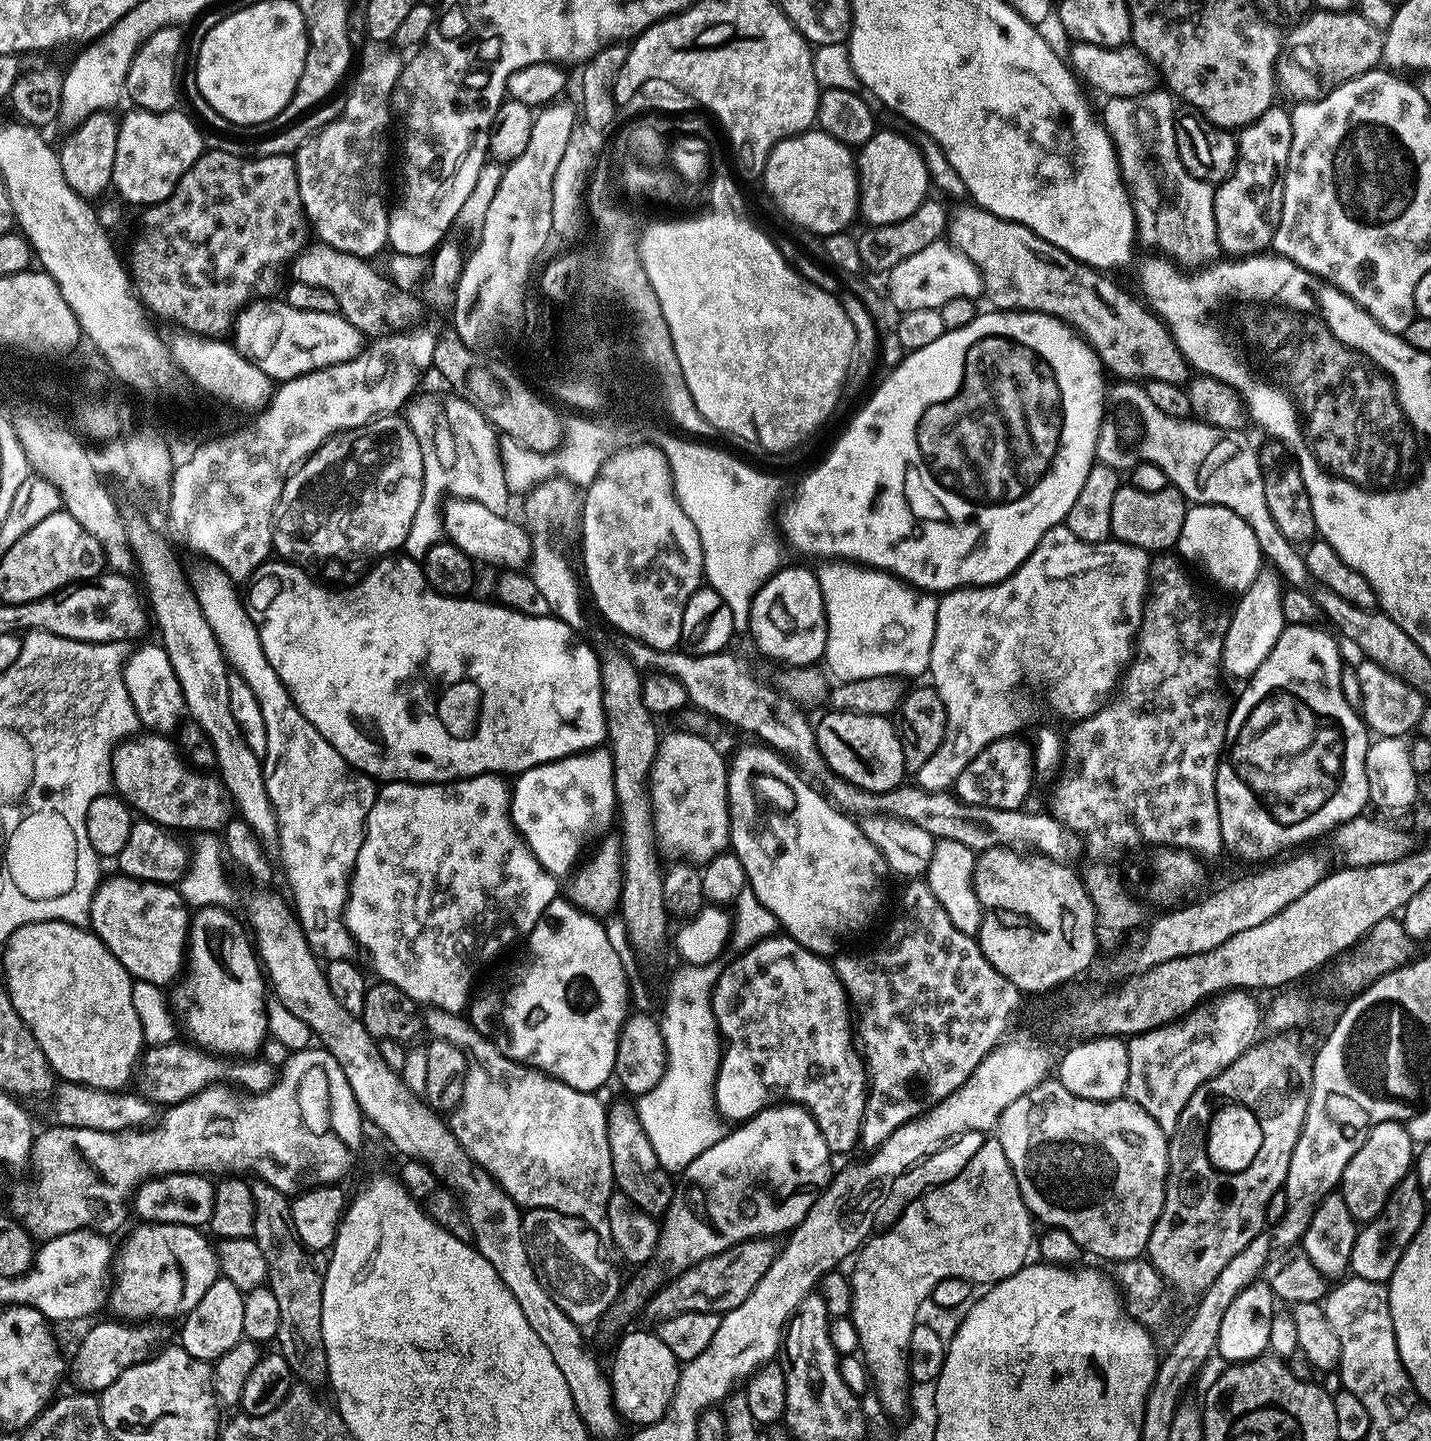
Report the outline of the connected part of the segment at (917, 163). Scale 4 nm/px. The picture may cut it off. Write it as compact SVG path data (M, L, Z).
M878 130L865 144L859 145L858 155L855 157L858 169L858 181L860 183L858 212L861 217L868 219L869 225L893 224L902 222L902 218L910 218L918 206L922 206L930 196L930 181L926 162L922 162L922 154L912 145L907 135L902 136L898 132L884 132Z

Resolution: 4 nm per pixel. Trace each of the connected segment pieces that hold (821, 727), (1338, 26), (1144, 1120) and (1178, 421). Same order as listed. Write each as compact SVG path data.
M828 710L820 721L815 721L814 727L824 761L844 780L867 792L889 792L905 783L900 733L889 717Z
M1316 10L1305 16L1289 32L1292 33L1283 37L1280 56L1276 59L1276 82L1279 91L1285 92L1292 102L1320 100L1324 96L1329 96L1338 86L1373 71L1384 58L1384 32L1370 26L1370 22L1366 22L1366 18L1356 10L1346 12Z
M1049 1078L1038 1086L1034 1086L1034 1090L1022 1094L1022 1098L1018 1098L1018 1102L1010 1102L1010 1106L1006 1106L1006 1110L1000 1116L1000 1121L996 1123L994 1136L999 1140L1002 1150L1006 1150L1006 1162L1010 1166L1010 1170L1014 1170L1018 1190L1026 1202L1029 1212L1039 1223L1041 1220L1044 1226L1066 1230L1066 1234L1070 1234L1070 1238L1074 1238L1074 1242L1078 1242L1080 1249L1087 1255L1089 1252L1090 1255L1097 1256L1100 1260L1119 1262L1145 1255L1150 1234L1164 1209L1164 1187L1168 1184L1169 1137L1158 1126L1158 1122L1154 1122L1154 1118L1150 1118L1150 1114L1146 1114L1146 1110L1142 1110L1142 1106L1138 1106L1133 1100L1127 1098L1119 1100L1078 1098L1078 1094L1070 1094L1070 1090L1066 1090L1066 1086L1062 1086L1059 1079Z
M1139 383L1117 384L1117 388L1113 392L1111 389L1106 396L1104 421L1096 439L1097 461L1117 470L1130 470L1142 460L1158 466L1166 474L1169 485L1181 492L1185 501L1192 504L1217 504L1238 514L1238 518L1242 518L1242 522L1254 530L1261 557L1289 585L1307 585L1310 577L1303 555L1297 545L1288 540L1282 530L1278 530L1278 525L1270 515L1270 506L1266 506L1264 475L1257 449L1254 444L1252 448L1248 441L1249 433L1215 428L1188 418L1162 414L1162 410L1150 402L1146 390Z

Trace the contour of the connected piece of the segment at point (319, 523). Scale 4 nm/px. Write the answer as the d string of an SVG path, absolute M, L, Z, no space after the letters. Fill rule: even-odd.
M403 415L378 416L360 428L338 432L325 440L317 452L293 471L284 483L272 516L272 546L283 559L301 566L307 565L307 560L328 560L331 556L340 560L351 556L384 558L407 545L412 523L421 515L425 500L422 450L414 430L410 430Z

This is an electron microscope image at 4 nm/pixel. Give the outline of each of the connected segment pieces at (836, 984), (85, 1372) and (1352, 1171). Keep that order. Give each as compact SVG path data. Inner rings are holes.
M787 934L770 936L748 951L739 953L735 958L737 960L723 965L721 974L716 979L716 986L712 989L714 1018L721 1037L726 1041L726 1047L720 1058L720 1069L716 1071L716 1109L720 1111L725 1121L743 1122L759 1114L763 1108L775 1105L777 1102L788 1101L798 1104L801 1108L807 1108L818 1122L818 1130L822 1130L822 1138L826 1138L829 1153L850 1151L855 1144L861 1143L860 1127L864 1125L864 1107L868 1101L868 1073L861 1053L854 1043L854 1016L850 1011L850 1001L844 993L844 987L835 967L825 957L806 950L806 946L802 946Z
M112 1322L93 1323L89 1333L70 1360L70 1376L76 1379L77 1389L88 1394L104 1392L130 1366L149 1359L157 1350L169 1343L168 1332L163 1323L156 1322Z
M1401 1121L1382 1122L1370 1129L1366 1142L1362 1142L1358 1154L1354 1154L1354 1158L1350 1158L1340 1179L1338 1191L1343 1196L1352 1217L1357 1222L1374 1219L1386 1206L1391 1191L1410 1172L1413 1164L1414 1143L1407 1127Z

